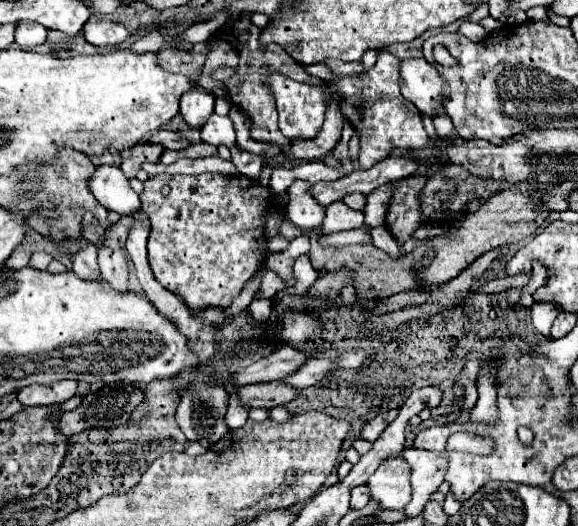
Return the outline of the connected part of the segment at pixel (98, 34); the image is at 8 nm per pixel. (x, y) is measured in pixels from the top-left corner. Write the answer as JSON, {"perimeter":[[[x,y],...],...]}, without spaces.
{"perimeter":[[[90,17],[84,25],[84,39],[96,47],[102,45],[118,45],[130,37],[130,31],[116,21]]]}

